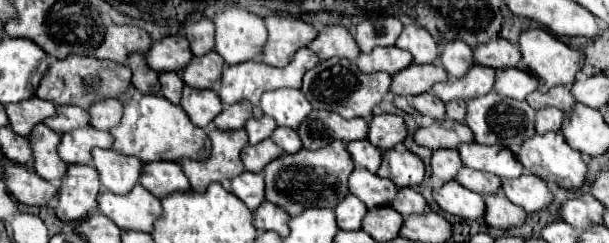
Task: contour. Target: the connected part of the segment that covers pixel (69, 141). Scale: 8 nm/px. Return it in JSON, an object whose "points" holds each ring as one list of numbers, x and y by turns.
{"points":[[87,126,61,134,57,154,67,164,91,164,91,148,111,148,111,144,113,138,109,132]]}

